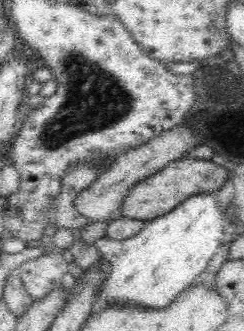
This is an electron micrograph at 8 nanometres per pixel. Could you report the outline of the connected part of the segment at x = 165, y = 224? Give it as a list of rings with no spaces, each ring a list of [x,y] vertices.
[[[193,193],[190,197],[187,197],[181,201],[175,208],[171,209],[171,211],[167,211],[167,213],[163,213],[163,215],[159,215],[159,217],[155,219],[151,219],[151,221],[144,222],[143,229],[139,230],[139,233],[133,235],[133,237],[125,238],[122,240],[114,240],[109,239],[107,237],[102,236],[99,239],[96,239],[93,242],[93,245],[97,247],[99,253],[102,253],[102,257],[110,263],[111,271],[109,271],[102,288],[98,291],[96,295],[96,308],[101,306],[109,305],[109,303],[124,303],[125,305],[138,305],[138,307],[150,307],[151,309],[163,309],[163,307],[167,307],[171,301],[185,289],[185,287],[189,287],[189,285],[193,284],[194,282],[198,281],[200,273],[209,265],[209,261],[211,261],[211,257],[216,252],[218,247],[221,245],[224,239],[225,229],[227,228],[227,223],[224,220],[224,217],[227,216],[225,211],[221,208],[221,204],[219,204],[219,195],[216,193]]]

